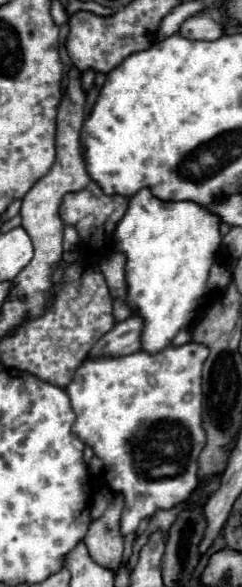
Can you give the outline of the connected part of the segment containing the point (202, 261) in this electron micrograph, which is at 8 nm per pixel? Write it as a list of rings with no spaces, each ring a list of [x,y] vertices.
[[[147,189],[129,199],[129,207],[113,231],[113,241],[115,249],[127,257],[125,301],[143,319],[141,349],[145,353],[163,351],[191,323],[197,301],[207,291],[209,269],[221,243],[219,223],[219,217],[209,207],[199,207],[197,203],[163,203]]]

